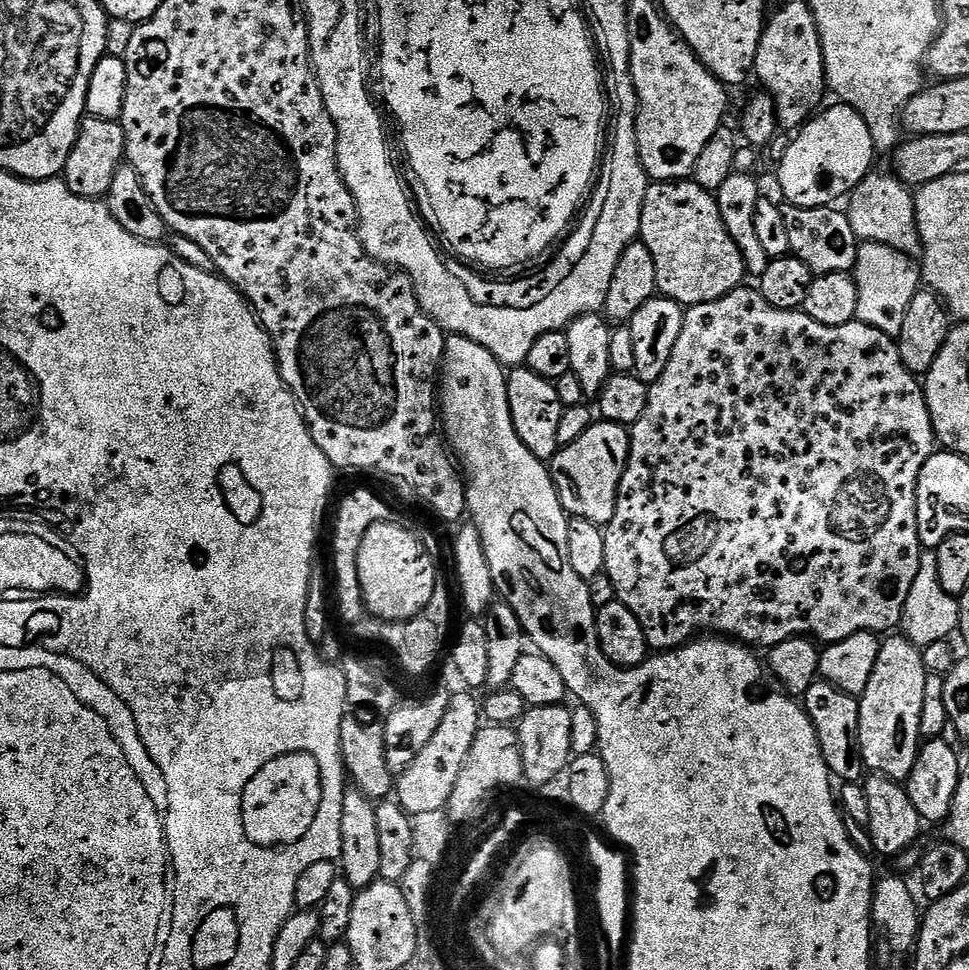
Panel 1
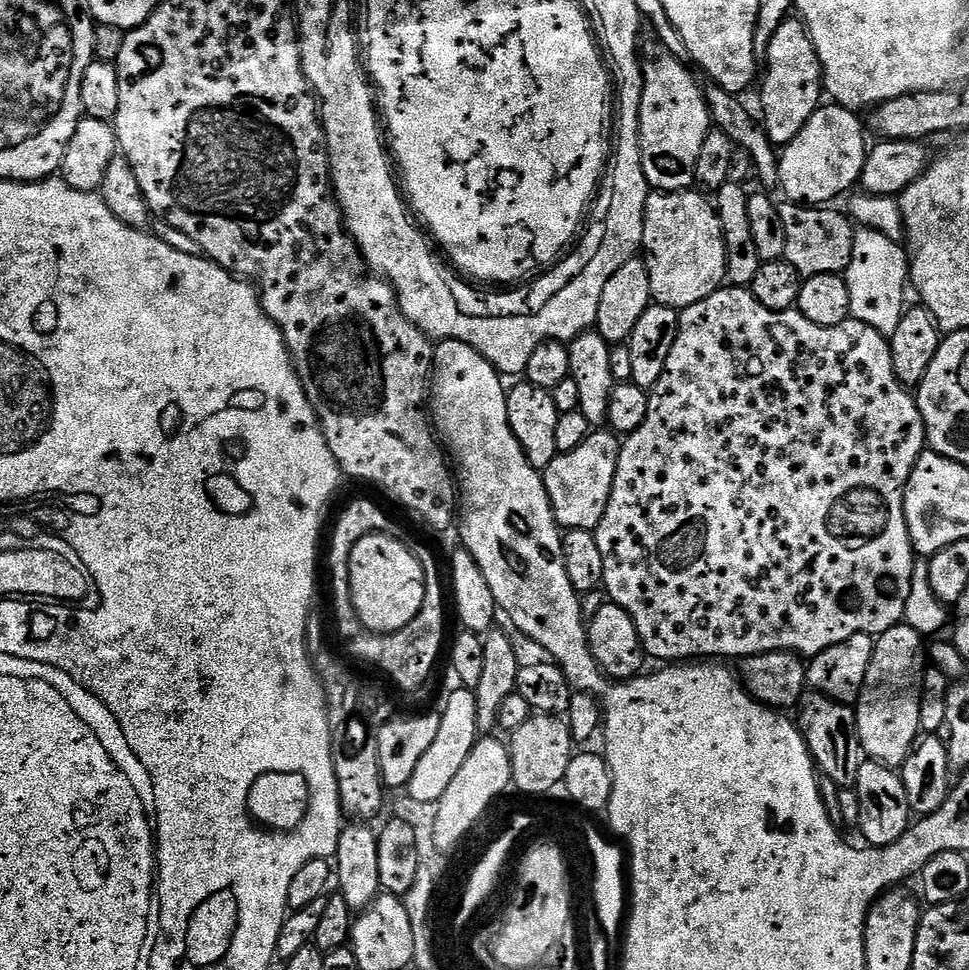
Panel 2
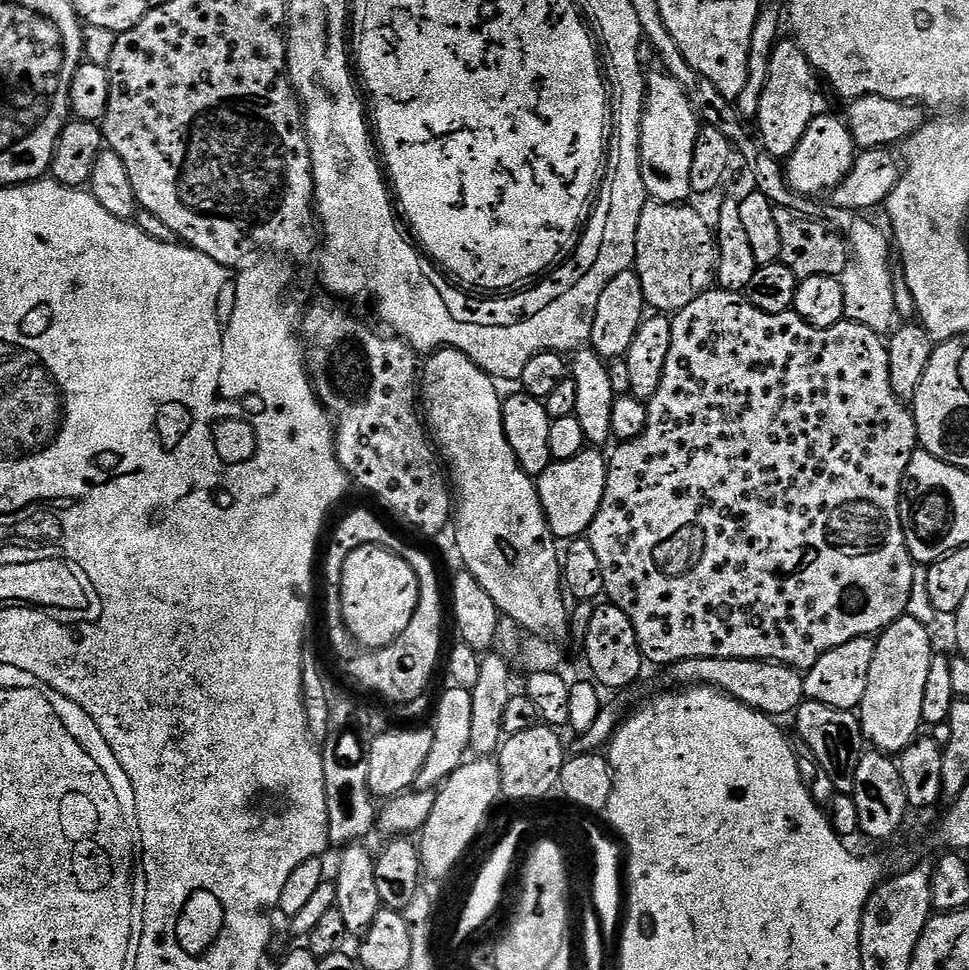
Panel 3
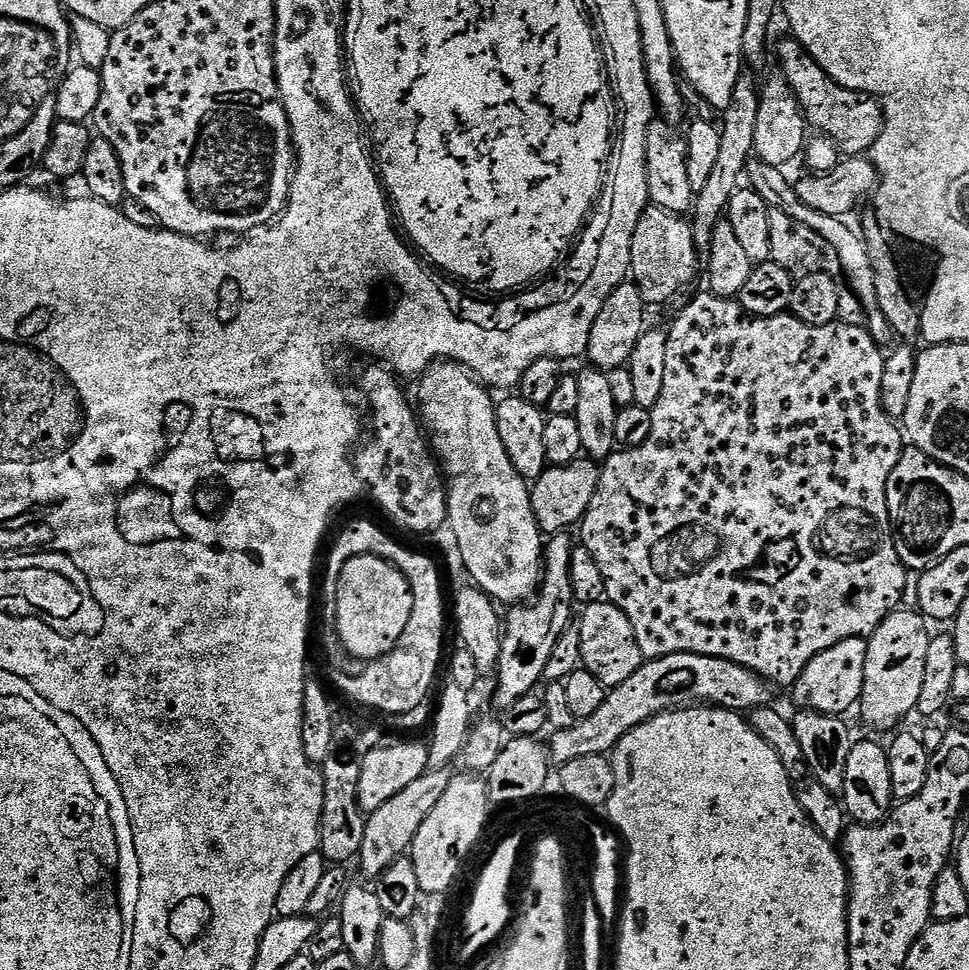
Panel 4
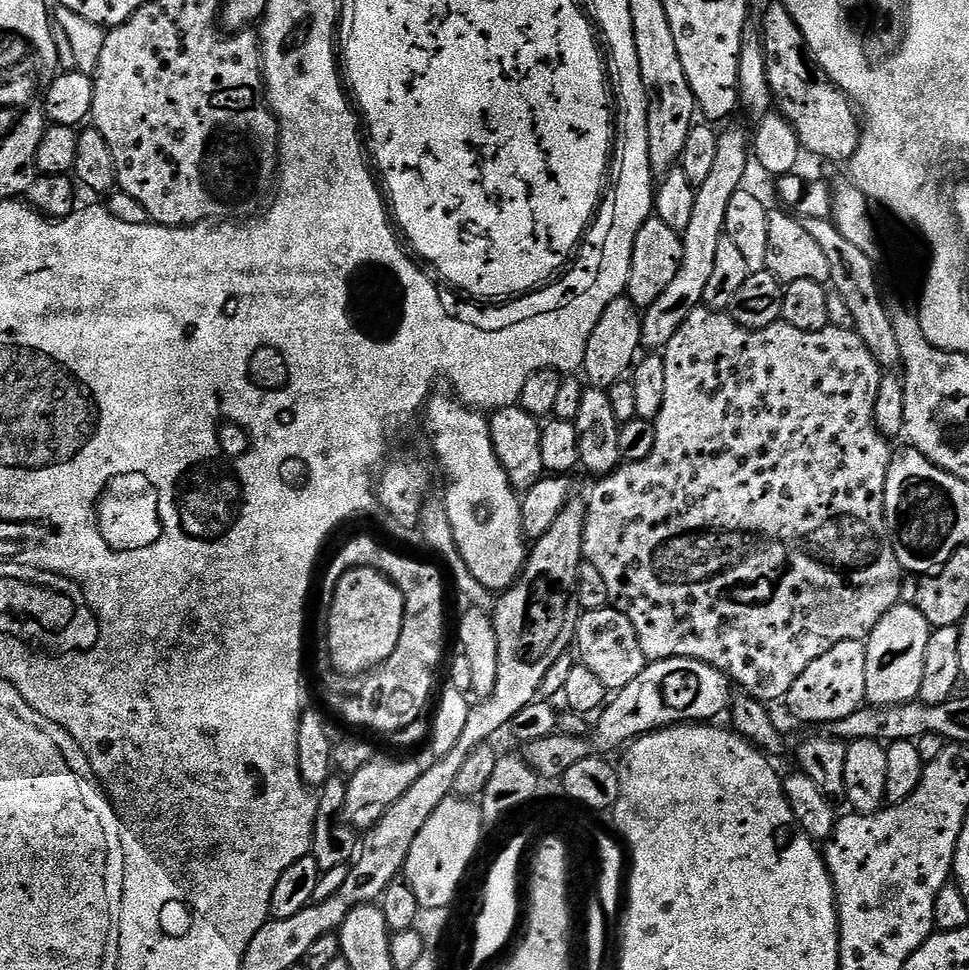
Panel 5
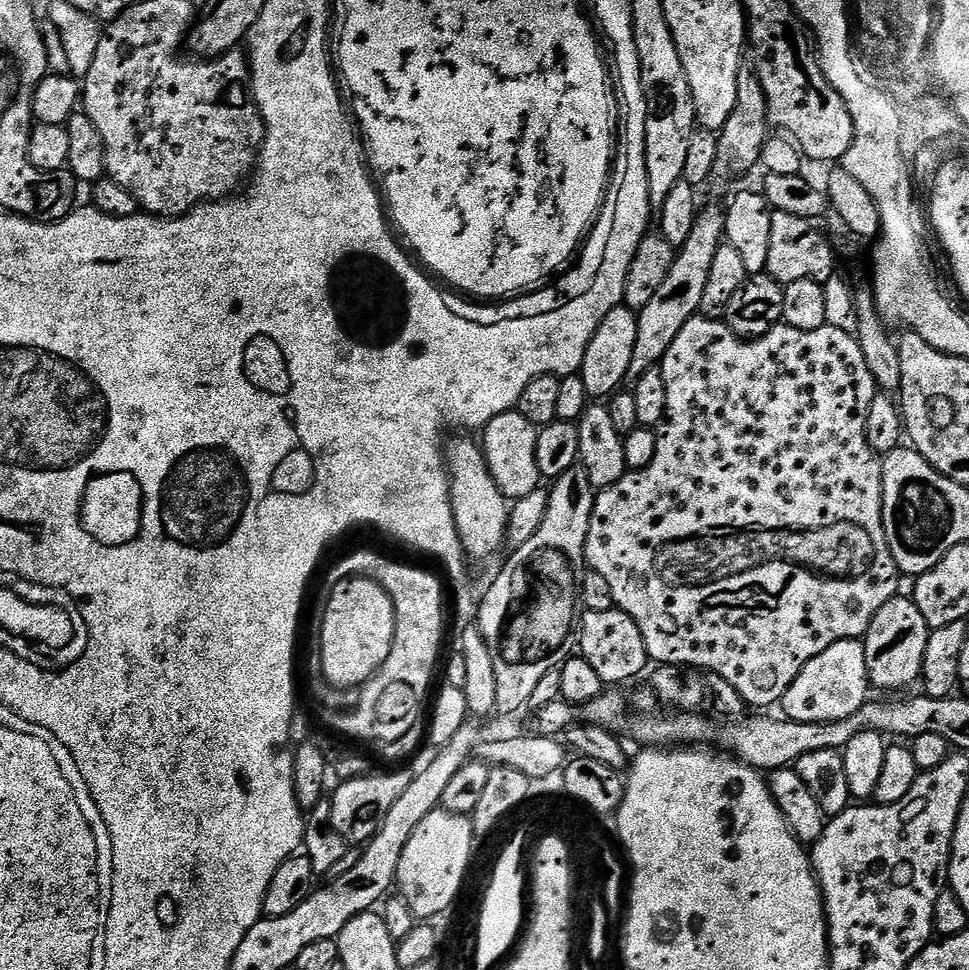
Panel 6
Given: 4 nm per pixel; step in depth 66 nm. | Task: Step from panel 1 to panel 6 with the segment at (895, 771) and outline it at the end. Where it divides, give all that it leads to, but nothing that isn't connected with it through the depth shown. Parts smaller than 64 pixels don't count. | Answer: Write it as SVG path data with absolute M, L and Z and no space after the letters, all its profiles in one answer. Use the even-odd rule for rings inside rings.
M893 596L870 622L868 632L862 637L866 650L866 670L873 689L908 688L920 680L922 662L926 654L926 642L930 629L922 610L909 597Z

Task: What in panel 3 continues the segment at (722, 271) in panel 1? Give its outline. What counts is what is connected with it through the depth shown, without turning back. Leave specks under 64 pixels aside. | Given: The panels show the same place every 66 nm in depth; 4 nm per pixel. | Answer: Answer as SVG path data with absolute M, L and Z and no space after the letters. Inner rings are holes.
M649 199L642 210L642 218L638 218L638 234L636 235L636 263L634 271L638 274L638 282L642 282L642 294L644 295L644 303L653 313L656 314L675 314L680 312L686 306L690 306L690 302L694 302L694 298L698 298L702 293L709 291L713 287L716 279L716 238L714 228L711 223L704 221L704 216L696 208L691 208L691 203L667 204L661 200Z

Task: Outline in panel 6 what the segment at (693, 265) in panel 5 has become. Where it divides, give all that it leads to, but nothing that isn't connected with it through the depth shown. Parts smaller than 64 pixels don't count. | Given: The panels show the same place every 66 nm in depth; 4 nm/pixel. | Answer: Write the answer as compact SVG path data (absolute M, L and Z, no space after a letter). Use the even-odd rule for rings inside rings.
M716 204L710 205L709 208L701 207L697 211L694 230L690 230L690 238L686 238L686 242L679 245L674 258L674 266L670 266L670 274L666 274L662 286L658 286L654 298L650 298L650 302L646 302L646 306L639 309L638 339L634 345L634 362L630 362L630 370L628 371L629 381L635 382L639 376L646 374L646 370L657 367L664 359L666 350L670 350L674 338L678 338L678 330L682 330L682 326L686 326L686 322L690 322L690 318L699 313L702 293L706 291L706 281L710 279L710 266L714 262L714 254L718 254L720 245L725 239L724 213L725 209L721 205L719 208Z

